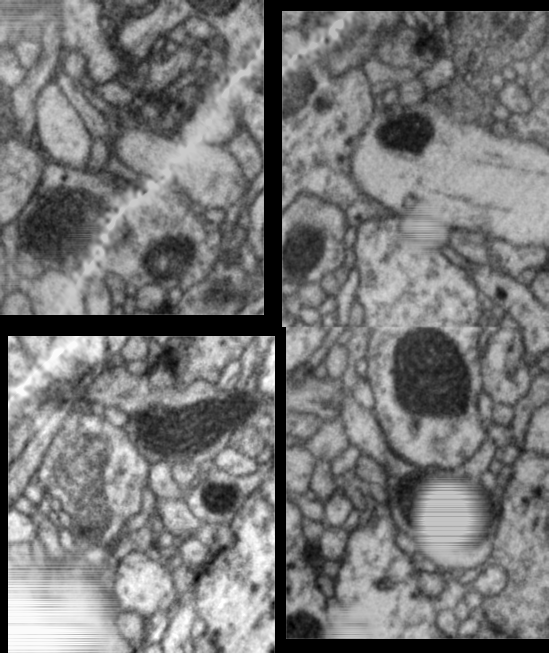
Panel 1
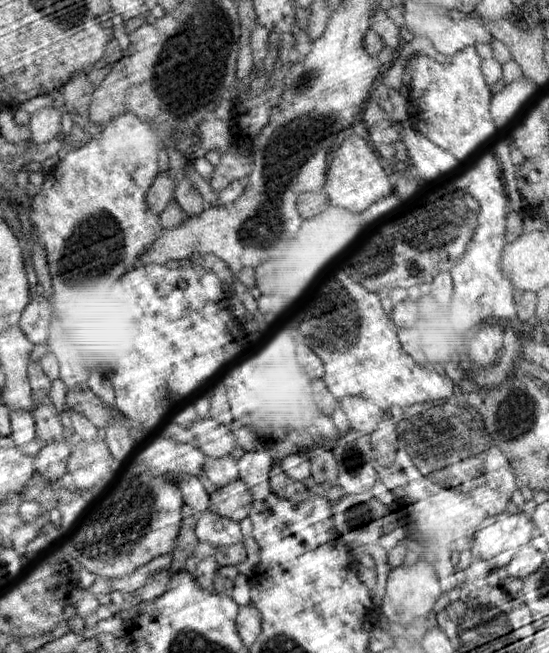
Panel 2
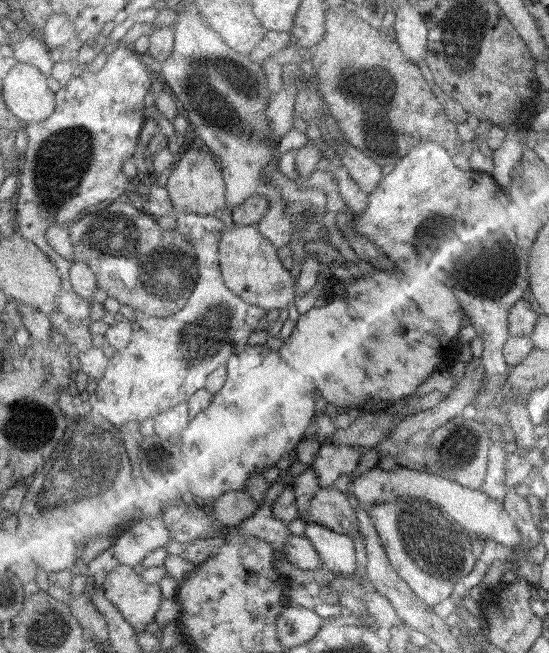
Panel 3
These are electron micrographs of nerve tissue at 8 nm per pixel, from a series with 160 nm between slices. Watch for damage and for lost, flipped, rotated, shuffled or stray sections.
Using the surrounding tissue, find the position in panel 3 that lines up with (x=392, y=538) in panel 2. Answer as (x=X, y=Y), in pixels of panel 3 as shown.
(x=151, y=538)

